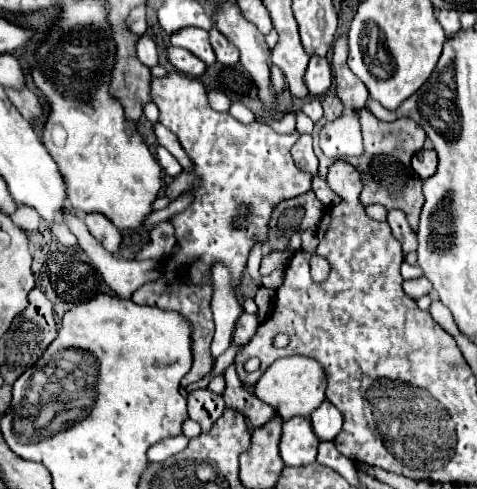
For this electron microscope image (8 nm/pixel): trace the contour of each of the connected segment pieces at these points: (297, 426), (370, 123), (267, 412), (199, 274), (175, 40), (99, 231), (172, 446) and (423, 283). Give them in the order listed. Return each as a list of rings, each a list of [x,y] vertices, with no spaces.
[[[296,416],[282,424],[280,456],[286,466],[306,466],[316,460],[320,440],[314,436],[310,420]]]
[[[362,108],[358,112],[360,116],[360,126],[362,126],[362,136],[364,136],[364,156],[360,158],[348,158],[350,164],[360,168],[362,172],[362,204],[382,204],[384,208],[392,210],[404,210],[410,226],[416,230],[418,228],[418,216],[424,204],[424,194],[422,194],[422,180],[420,176],[412,170],[410,158],[414,152],[424,148],[426,132],[410,118],[398,118],[394,122],[382,122],[378,120],[368,108]]]
[[[230,364],[224,372],[224,380],[226,380],[226,388],[224,388],[224,400],[226,400],[226,406],[232,408],[232,410],[238,410],[242,412],[254,428],[258,426],[264,426],[266,422],[270,422],[276,414],[276,410],[272,412],[272,406],[268,406],[266,402],[258,400],[252,392],[248,392],[242,382],[238,380],[238,374],[234,370],[234,364]]]
[[[170,72],[164,78],[152,78],[150,98],[160,110],[160,122],[178,136],[182,148],[194,162],[194,174],[180,172],[168,186],[166,194],[174,200],[182,190],[194,188],[196,198],[188,210],[170,218],[180,252],[166,260],[162,278],[138,288],[132,300],[136,304],[156,306],[162,310],[176,310],[192,322],[194,364],[190,374],[182,380],[182,386],[186,388],[210,374],[214,366],[214,358],[210,356],[210,340],[214,336],[210,310],[210,264],[214,260],[222,260],[230,268],[232,284],[236,286],[256,238],[266,242],[272,208],[286,198],[308,192],[314,176],[296,168],[290,156],[290,148],[298,140],[298,132],[278,134],[262,122],[244,126],[230,114],[214,112],[208,104],[206,88],[196,78],[176,72]]]
[[[182,28],[170,36],[170,42],[172,46],[190,50],[194,56],[204,60],[208,66],[216,62],[214,50],[210,48],[210,42],[208,42],[208,32],[202,28]]]
[[[88,214],[86,216],[86,224],[90,234],[108,250],[108,252],[116,252],[122,240],[122,234],[118,238],[118,228],[102,214]]]
[[[180,435],[178,438],[168,438],[168,440],[162,440],[151,446],[147,451],[147,457],[152,460],[152,462],[162,462],[166,458],[170,458],[174,452],[180,452],[186,444],[189,443],[189,439]]]
[[[424,276],[418,278],[418,280],[404,280],[402,288],[404,288],[404,292],[406,292],[410,298],[414,298],[414,300],[420,298],[420,296],[426,296],[428,292],[432,292],[432,284],[430,284],[430,280],[426,280]]]

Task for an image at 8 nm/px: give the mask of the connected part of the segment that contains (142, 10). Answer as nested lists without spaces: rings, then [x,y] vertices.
[[[138,6],[134,8],[128,18],[126,18],[126,26],[132,34],[142,36],[146,32],[146,6]]]

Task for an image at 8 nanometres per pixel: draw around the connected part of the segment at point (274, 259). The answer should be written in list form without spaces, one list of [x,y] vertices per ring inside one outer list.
[[[284,250],[284,252],[270,252],[270,254],[266,254],[266,256],[262,258],[262,264],[260,264],[260,274],[262,274],[262,276],[266,276],[266,274],[270,274],[270,272],[272,272],[272,270],[276,270],[276,268],[284,270],[284,268],[288,266],[290,258],[292,258],[292,250]]]

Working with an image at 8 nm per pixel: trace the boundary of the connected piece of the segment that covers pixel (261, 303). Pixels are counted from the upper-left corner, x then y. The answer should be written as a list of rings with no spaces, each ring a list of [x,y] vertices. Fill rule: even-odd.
[[[260,286],[254,300],[256,300],[256,306],[258,306],[258,316],[260,320],[264,320],[270,312],[270,304],[272,304],[272,296],[274,296],[274,288],[266,288],[266,286]]]

